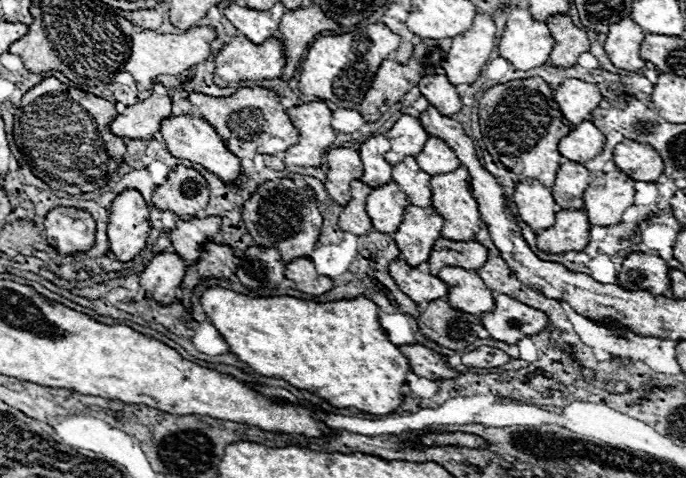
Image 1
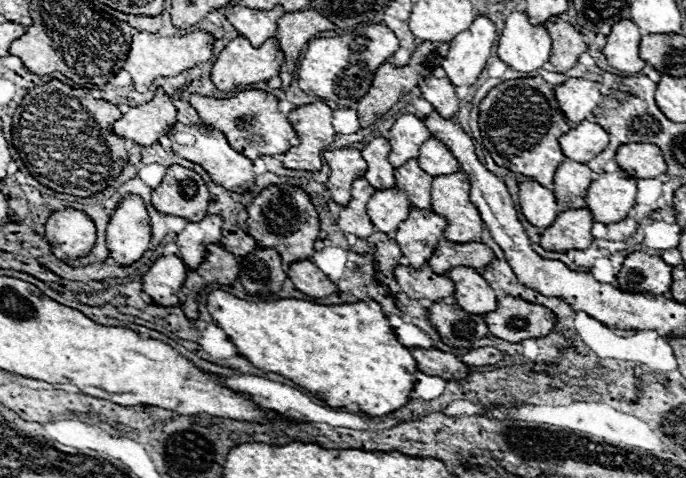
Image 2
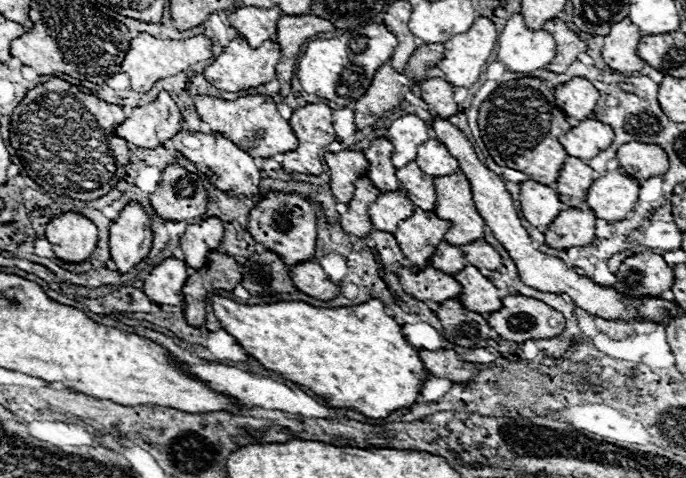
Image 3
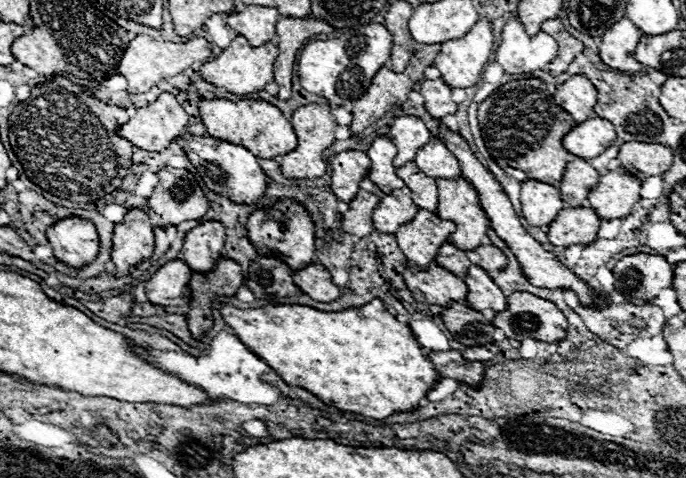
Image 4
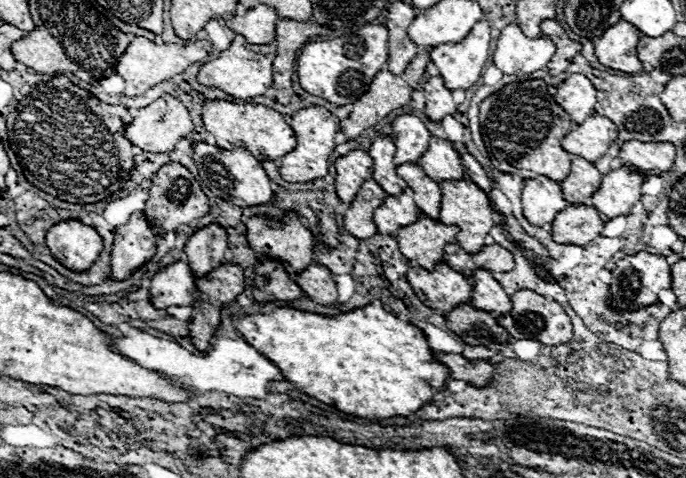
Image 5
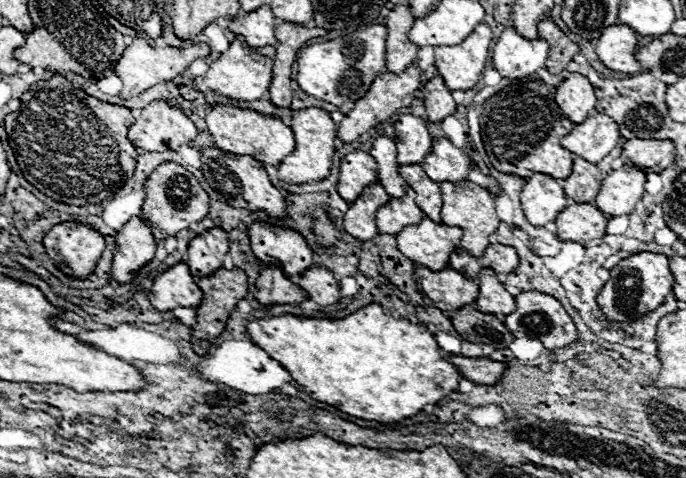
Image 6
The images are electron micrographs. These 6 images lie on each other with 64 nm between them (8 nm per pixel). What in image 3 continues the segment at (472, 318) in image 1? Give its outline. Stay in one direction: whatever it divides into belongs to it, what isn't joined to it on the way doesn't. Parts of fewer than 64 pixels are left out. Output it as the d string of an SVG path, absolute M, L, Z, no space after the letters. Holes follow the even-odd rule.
M458 300L442 302L434 314L442 324L444 338L458 346L474 348L480 340L496 338L496 332L488 326L486 318L466 310Z

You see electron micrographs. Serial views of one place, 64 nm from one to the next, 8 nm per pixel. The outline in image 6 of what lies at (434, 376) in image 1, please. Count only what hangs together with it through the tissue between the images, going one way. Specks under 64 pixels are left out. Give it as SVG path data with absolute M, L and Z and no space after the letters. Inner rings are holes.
M450 356L450 358L446 358L448 362L452 362L460 372L462 372L462 376L466 378L466 380L470 380L470 382L474 382L474 384L496 384L498 382L498 378L500 378L500 374L504 372L504 368L506 368L506 364L504 362L492 362L490 358L466 358L466 356Z

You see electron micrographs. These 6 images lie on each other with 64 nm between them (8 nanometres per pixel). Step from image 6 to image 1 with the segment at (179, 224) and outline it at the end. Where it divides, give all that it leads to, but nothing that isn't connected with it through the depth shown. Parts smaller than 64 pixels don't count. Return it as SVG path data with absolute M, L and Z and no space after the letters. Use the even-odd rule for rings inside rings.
M174 166L166 182L154 190L152 202L160 210L194 218L208 204L208 182L194 168Z

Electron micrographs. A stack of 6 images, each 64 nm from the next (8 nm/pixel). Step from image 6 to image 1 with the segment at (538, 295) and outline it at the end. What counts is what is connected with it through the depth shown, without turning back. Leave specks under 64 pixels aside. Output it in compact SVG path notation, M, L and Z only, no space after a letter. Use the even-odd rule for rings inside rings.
M494 294L494 310L480 314L484 320L484 328L488 328L490 338L516 344L524 336L538 334L546 324L548 318L544 312L538 312L506 294Z

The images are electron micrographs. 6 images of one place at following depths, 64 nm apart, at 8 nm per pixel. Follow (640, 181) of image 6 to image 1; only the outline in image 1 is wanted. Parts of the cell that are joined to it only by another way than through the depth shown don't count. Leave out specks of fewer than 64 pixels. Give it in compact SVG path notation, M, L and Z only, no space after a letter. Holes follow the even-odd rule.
M624 172L596 176L584 192L584 212L592 226L618 224L622 212L634 204L634 180Z

